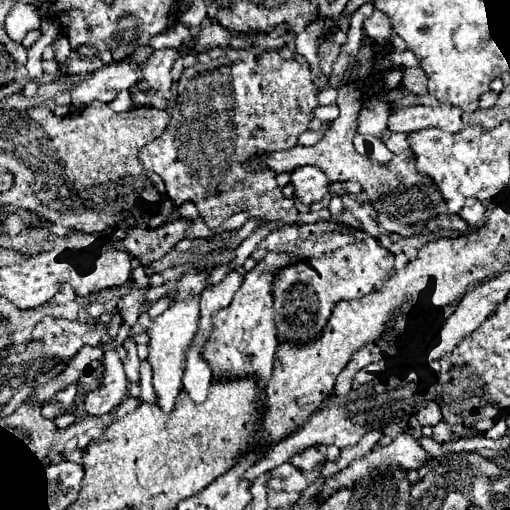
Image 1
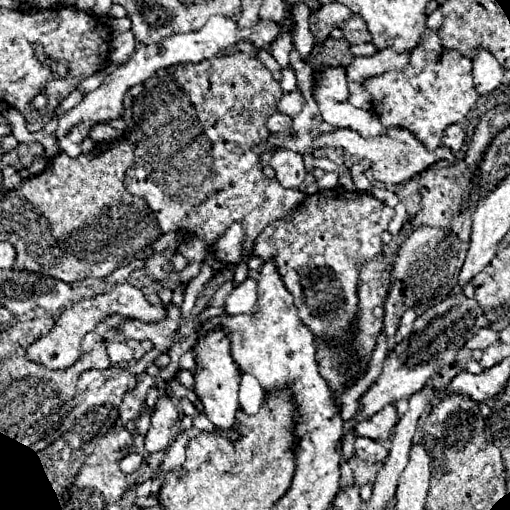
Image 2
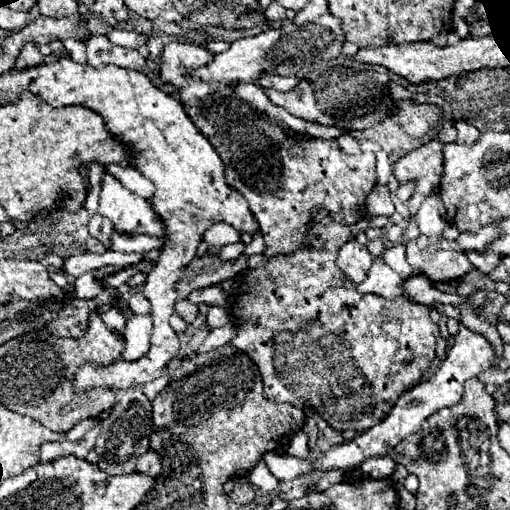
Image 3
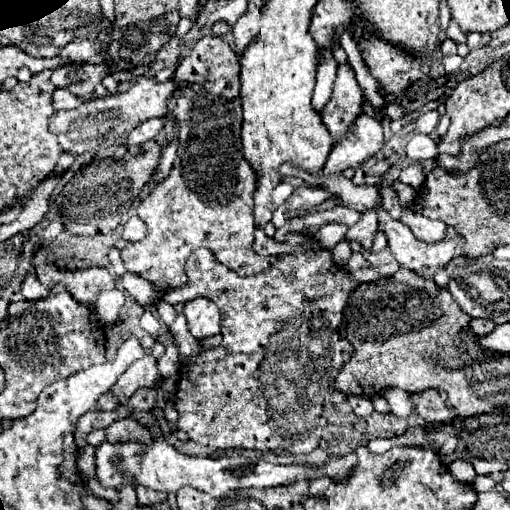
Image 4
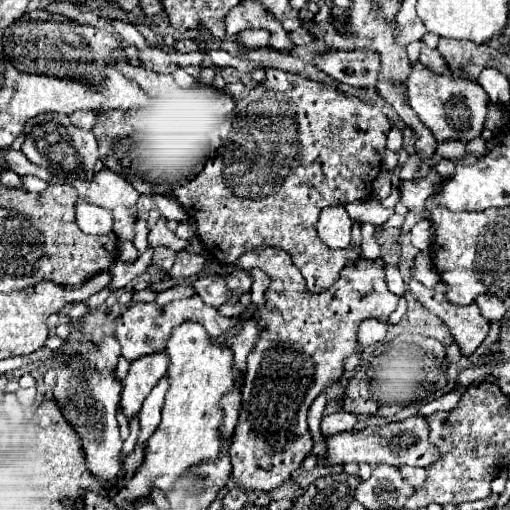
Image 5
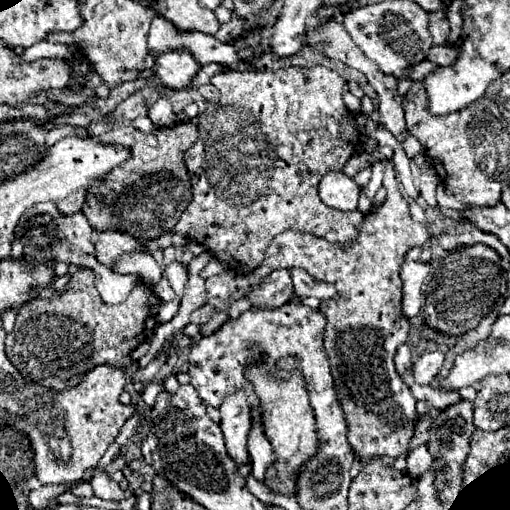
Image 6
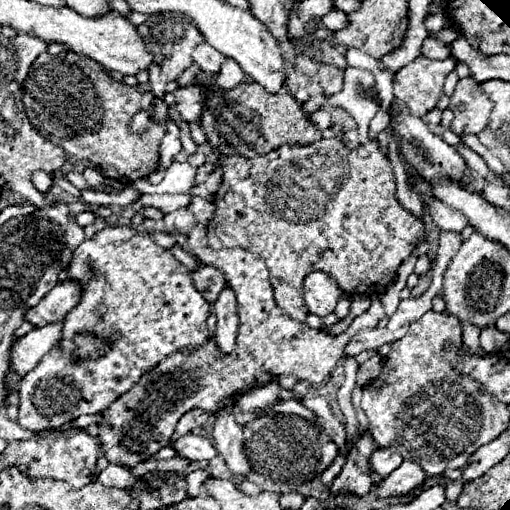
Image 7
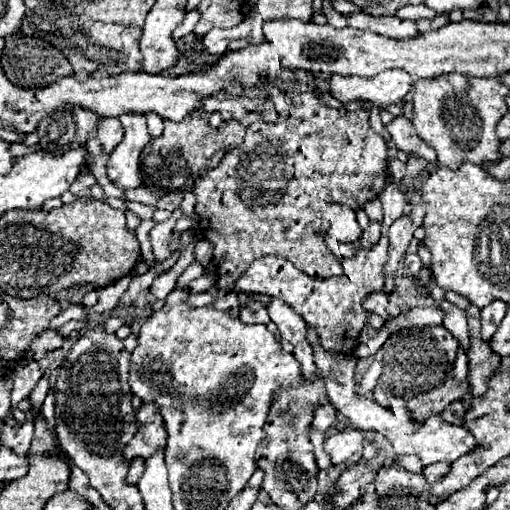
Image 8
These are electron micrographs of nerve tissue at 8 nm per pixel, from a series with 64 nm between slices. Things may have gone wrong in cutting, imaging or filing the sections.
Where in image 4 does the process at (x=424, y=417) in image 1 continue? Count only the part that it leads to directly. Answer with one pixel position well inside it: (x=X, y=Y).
(x=61, y=99)

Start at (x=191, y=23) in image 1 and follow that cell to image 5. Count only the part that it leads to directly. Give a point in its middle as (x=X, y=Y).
(x=255, y=39)

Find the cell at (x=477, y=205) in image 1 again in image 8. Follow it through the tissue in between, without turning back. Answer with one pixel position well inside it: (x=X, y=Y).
(x=493, y=316)

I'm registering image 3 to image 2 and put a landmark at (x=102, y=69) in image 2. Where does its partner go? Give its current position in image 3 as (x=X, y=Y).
(x=354, y=474)

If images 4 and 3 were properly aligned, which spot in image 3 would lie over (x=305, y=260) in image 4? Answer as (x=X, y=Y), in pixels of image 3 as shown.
(x=249, y=297)

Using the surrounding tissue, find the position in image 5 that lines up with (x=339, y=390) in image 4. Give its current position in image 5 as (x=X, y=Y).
(x=230, y=96)

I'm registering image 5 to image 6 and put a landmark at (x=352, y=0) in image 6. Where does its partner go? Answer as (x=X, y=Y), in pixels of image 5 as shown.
(x=431, y=62)

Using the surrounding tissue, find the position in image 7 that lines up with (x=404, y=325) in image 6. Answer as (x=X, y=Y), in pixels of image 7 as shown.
(x=225, y=406)

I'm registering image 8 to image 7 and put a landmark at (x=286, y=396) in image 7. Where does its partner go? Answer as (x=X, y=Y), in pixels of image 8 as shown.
(x=376, y=324)

